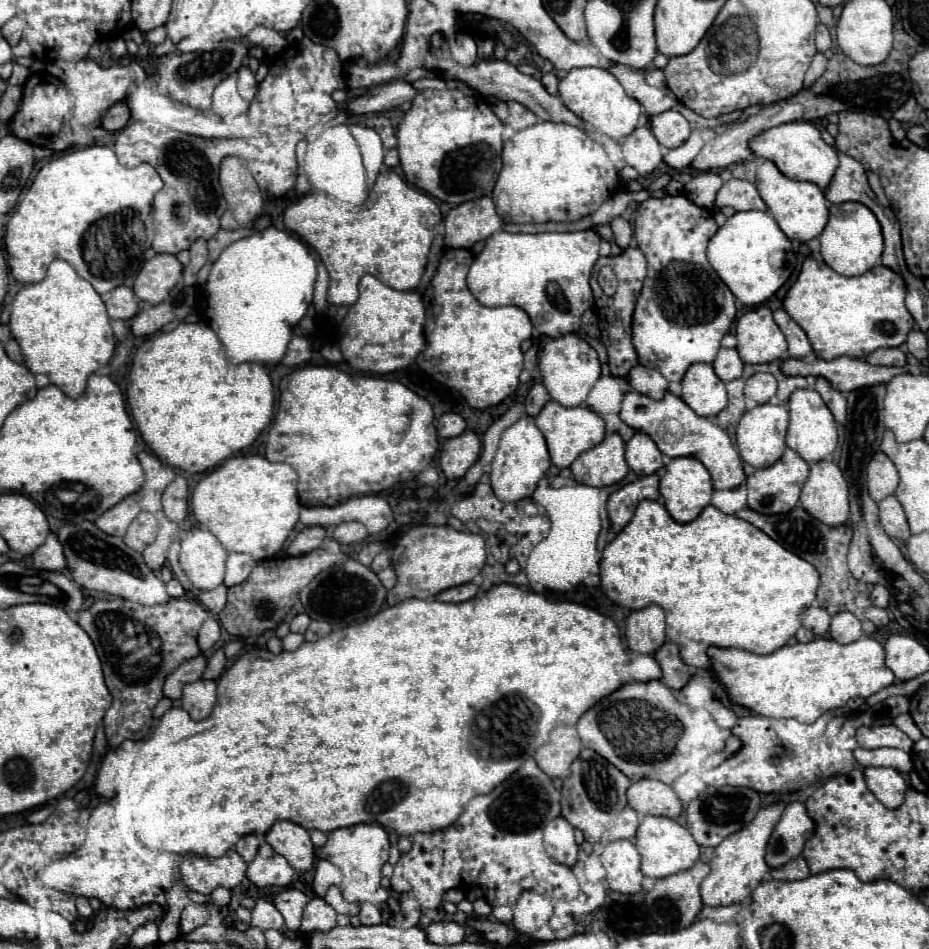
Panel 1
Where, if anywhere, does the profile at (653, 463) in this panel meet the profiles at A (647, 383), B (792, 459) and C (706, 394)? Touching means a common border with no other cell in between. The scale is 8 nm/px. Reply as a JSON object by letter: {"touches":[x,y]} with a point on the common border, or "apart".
{"A":"apart","B":"apart","C":"apart"}

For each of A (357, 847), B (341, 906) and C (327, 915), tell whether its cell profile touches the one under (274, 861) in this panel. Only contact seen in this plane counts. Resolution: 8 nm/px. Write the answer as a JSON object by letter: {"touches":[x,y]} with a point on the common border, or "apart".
{"A":"apart","B":"apart","C":"apart"}

